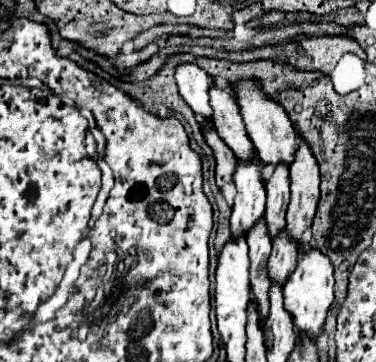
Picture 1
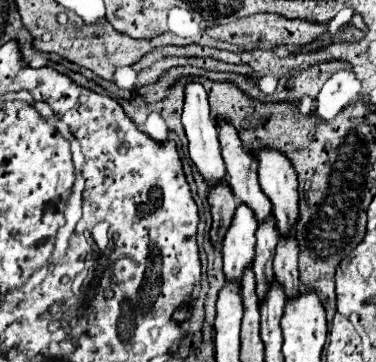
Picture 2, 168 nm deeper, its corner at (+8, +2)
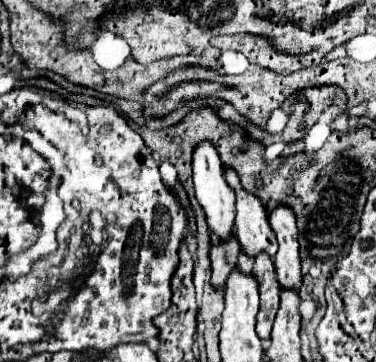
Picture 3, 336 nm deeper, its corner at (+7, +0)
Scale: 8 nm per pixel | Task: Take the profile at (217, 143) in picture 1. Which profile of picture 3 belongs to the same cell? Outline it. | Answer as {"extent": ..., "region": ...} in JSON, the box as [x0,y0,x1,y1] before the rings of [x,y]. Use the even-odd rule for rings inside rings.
{"extent":[211,236,241,290],"region":[[[233,236],[227,242],[217,242],[211,246],[211,264],[213,264],[213,288],[223,290],[225,288],[225,278],[237,268],[237,256],[241,252],[241,246],[237,238]]]}

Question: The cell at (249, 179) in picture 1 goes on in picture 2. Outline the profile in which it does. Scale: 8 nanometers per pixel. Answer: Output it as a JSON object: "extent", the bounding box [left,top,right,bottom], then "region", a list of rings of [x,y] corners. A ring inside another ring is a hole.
{"extent":[222,204,256,280],"region":[[[238,204],[236,216],[224,236],[222,256],[224,256],[224,274],[228,280],[240,280],[242,270],[252,266],[254,260],[254,244],[256,244],[256,216],[252,216],[252,208],[246,204]]]}

